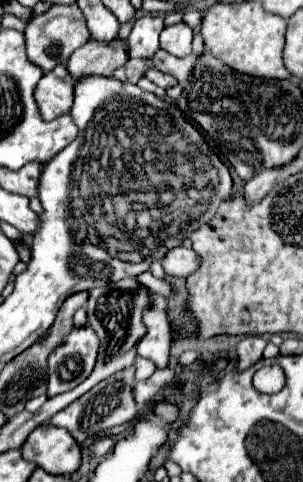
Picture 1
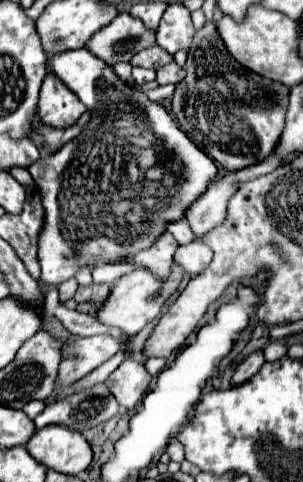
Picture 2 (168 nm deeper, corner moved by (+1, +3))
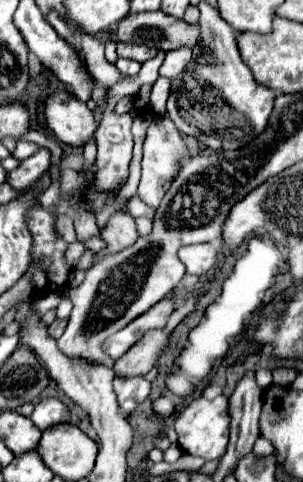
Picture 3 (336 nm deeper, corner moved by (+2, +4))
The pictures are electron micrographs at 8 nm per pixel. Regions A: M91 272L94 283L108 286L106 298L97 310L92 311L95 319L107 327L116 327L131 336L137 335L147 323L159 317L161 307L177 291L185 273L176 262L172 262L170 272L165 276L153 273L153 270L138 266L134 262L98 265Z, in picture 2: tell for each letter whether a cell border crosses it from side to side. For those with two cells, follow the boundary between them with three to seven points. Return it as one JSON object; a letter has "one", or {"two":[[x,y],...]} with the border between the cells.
{"A":{"two":[[137,265],[127,274],[119,276],[108,287]]}}

